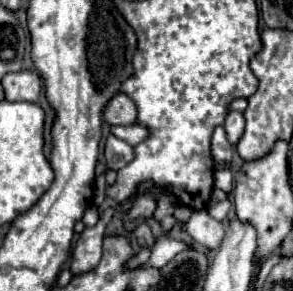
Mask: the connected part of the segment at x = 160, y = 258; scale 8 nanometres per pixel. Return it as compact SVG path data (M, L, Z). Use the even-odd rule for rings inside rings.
M159 237L155 247L153 247L153 253L149 257L149 261L145 265L151 265L151 267L165 267L177 253L181 251L187 251L191 249L189 243L185 241L175 241L175 239L169 239L169 237Z

